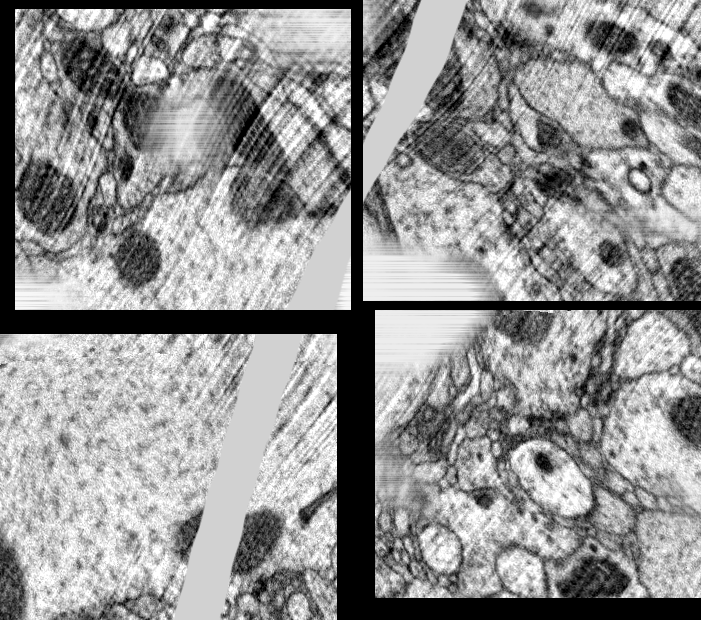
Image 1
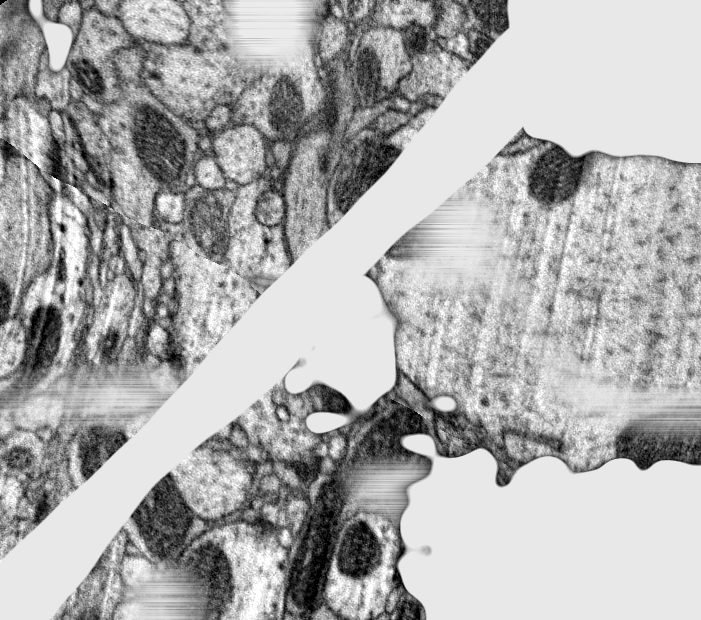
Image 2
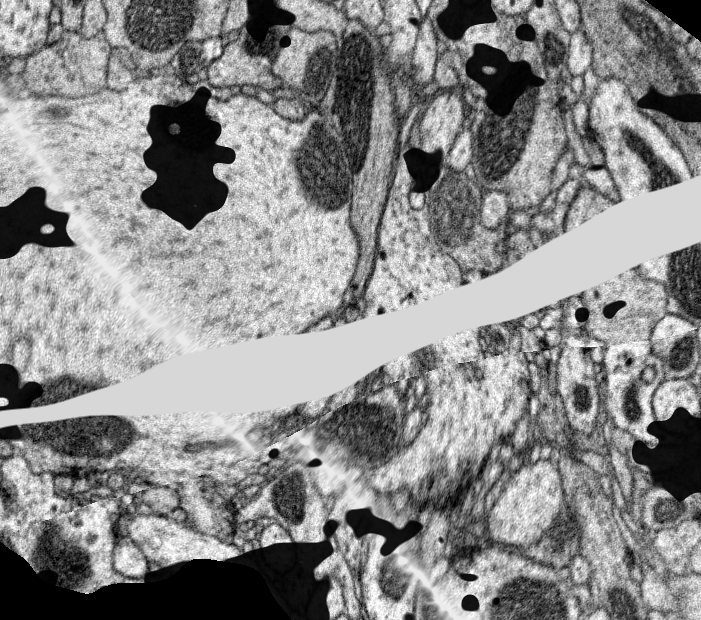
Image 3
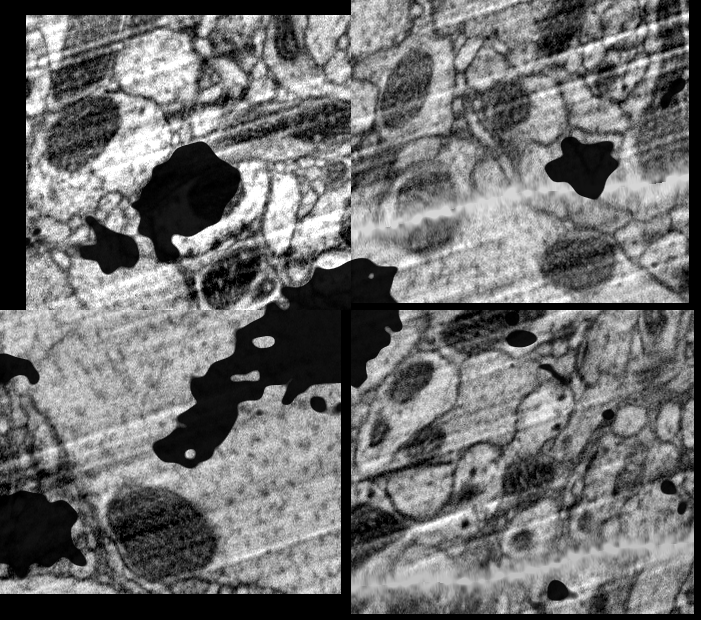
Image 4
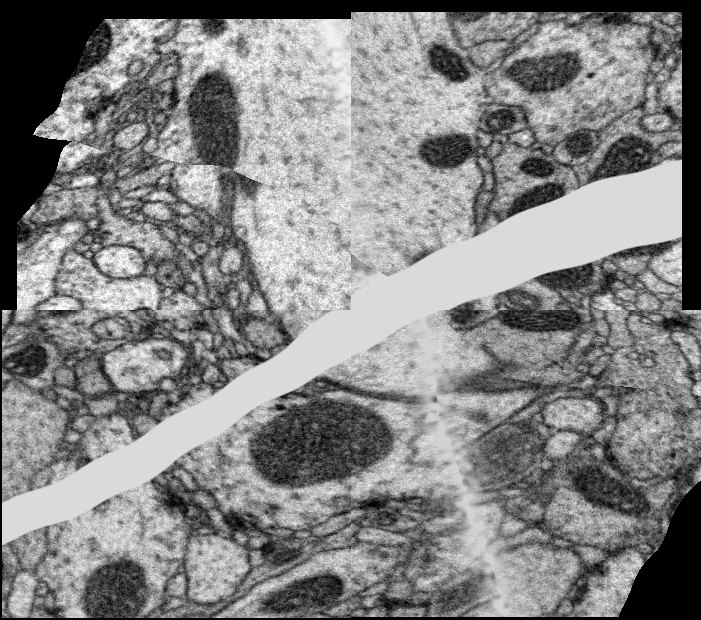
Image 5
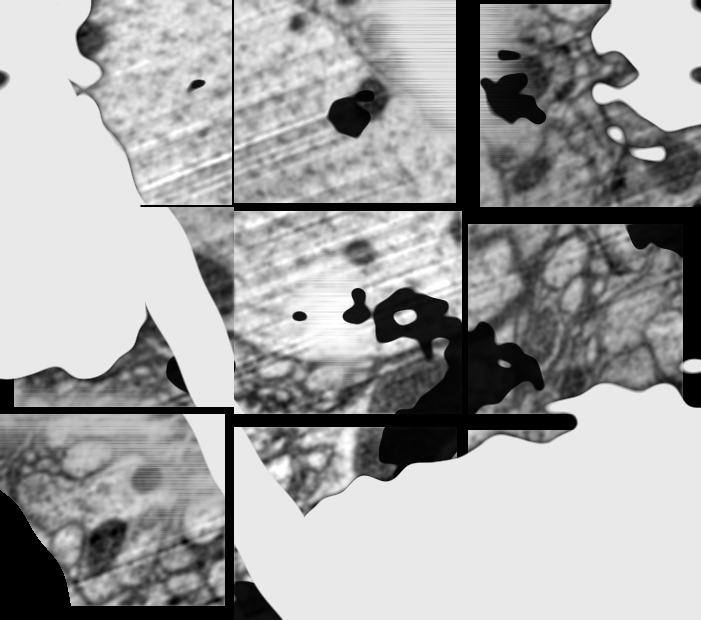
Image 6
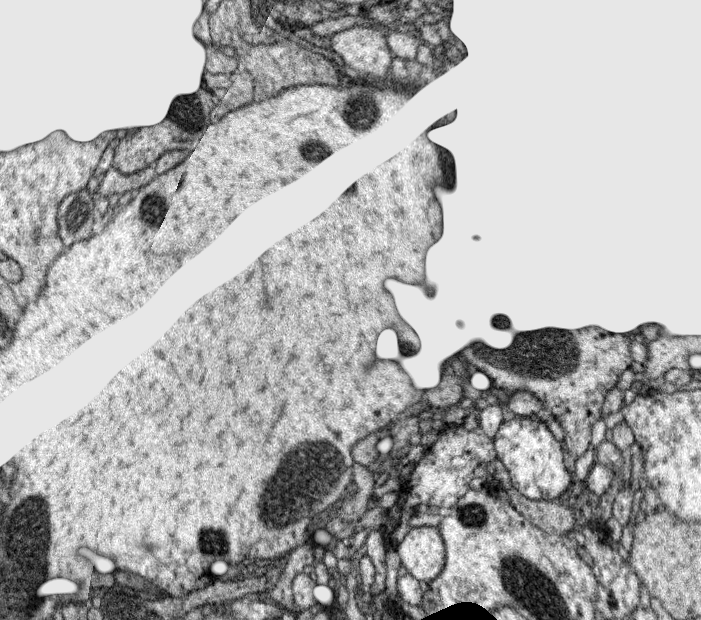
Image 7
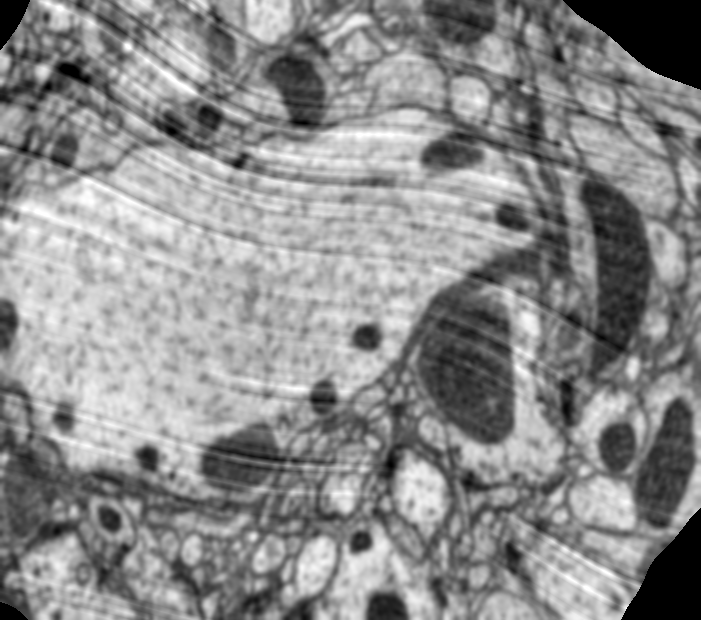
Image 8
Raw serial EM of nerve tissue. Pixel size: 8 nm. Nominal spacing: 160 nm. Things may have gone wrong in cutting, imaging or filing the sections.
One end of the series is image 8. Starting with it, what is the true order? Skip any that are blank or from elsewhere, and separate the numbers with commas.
8, 7, 6, 5, 1, 3, 2, 4

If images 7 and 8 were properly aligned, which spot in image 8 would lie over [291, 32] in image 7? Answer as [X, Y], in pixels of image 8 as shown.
[430, 58]

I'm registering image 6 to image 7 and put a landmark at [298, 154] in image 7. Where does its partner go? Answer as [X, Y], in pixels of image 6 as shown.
[456, 226]

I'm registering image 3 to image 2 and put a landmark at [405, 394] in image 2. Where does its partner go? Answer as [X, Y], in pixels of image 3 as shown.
[318, 321]

